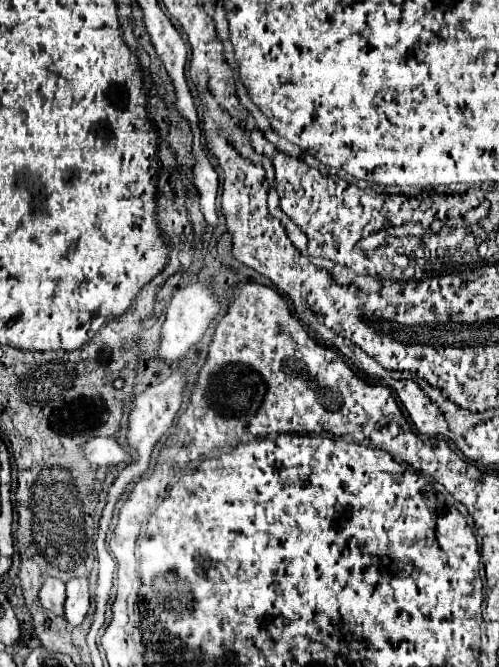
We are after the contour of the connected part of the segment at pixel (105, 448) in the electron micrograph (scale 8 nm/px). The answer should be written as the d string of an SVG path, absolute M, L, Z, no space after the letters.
M94 437L84 447L86 459L96 467L110 467L122 465L130 461L130 451L124 449L114 437Z

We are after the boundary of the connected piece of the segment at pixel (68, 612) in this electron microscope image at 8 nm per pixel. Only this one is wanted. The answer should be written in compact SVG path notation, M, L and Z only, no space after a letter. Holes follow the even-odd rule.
M70 579L66 583L66 605L64 605L64 619L70 625L80 625L90 609L90 585L88 579ZM78 583L78 585L74 585ZM76 589L76 591L74 591Z

